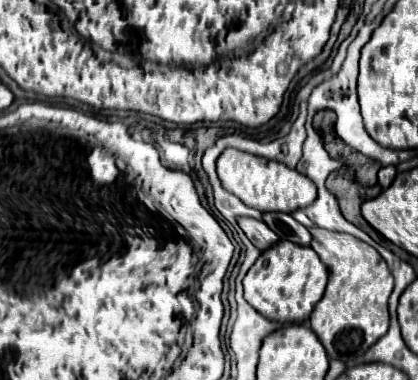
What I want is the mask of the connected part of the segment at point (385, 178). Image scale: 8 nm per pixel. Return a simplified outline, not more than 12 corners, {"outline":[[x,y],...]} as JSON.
{"outline":[[394,165],[378,171],[378,183],[382,189],[390,187],[396,175]]}

